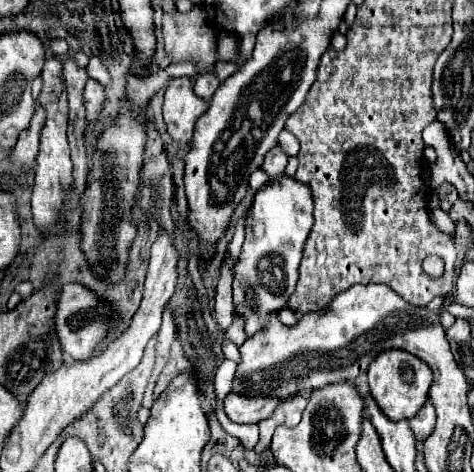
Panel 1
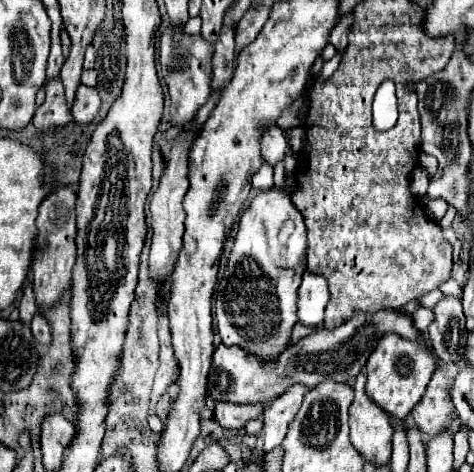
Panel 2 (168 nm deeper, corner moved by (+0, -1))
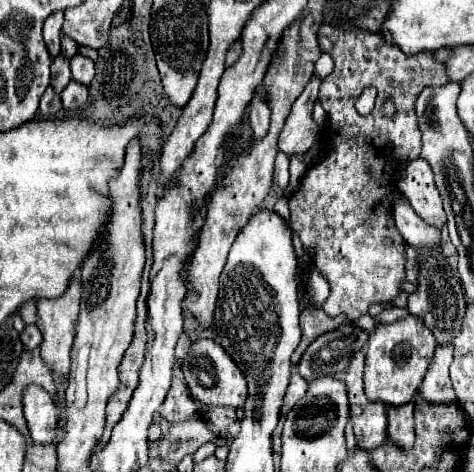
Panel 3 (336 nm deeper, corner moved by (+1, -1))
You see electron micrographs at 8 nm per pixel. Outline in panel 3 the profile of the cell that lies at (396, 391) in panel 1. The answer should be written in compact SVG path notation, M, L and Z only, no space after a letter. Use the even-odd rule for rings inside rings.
M409 315L405 321L391 325L379 325L369 335L369 345L365 353L365 395L369 401L383 401L385 405L397 407L411 403L417 395L427 369L433 361L437 341L433 333L421 323L421 319Z

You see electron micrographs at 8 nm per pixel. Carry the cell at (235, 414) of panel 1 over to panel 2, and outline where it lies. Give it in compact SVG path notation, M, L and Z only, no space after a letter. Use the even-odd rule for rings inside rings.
M216 403L214 417L224 429L238 431L246 425L250 419L258 419L262 415L264 407L260 403L256 405L238 405L238 403Z

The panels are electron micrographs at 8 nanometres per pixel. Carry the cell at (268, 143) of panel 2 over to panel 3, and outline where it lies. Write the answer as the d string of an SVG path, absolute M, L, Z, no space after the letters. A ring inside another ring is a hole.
M257 95L253 101L251 101L251 111L249 111L249 117L251 117L251 129L253 129L253 135L257 139L263 139L269 131L269 107L267 103Z

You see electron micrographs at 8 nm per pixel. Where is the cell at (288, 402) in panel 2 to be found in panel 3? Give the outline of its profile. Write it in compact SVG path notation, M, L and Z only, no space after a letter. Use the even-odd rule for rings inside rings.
M293 369L291 381L289 381L289 387L287 387L287 395L285 395L285 405L297 403L305 393L307 393L307 381Z

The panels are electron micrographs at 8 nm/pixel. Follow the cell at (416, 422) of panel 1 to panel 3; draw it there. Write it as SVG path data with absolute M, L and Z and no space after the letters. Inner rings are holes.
M437 345L433 363L419 387L419 395L431 405L453 405L457 403L455 389L451 385L449 367L453 363L453 347Z

